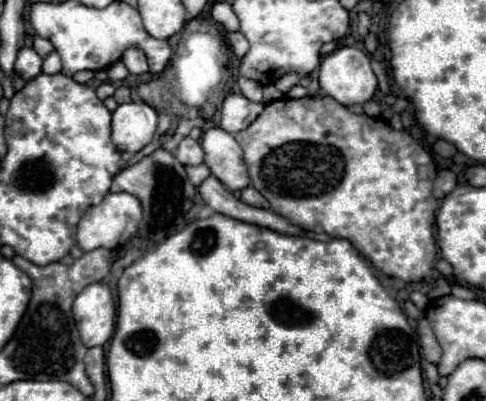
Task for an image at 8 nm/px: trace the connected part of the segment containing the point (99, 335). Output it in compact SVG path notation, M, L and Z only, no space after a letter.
M106 283L88 285L72 305L80 339L86 347L104 345L114 333L116 305Z

